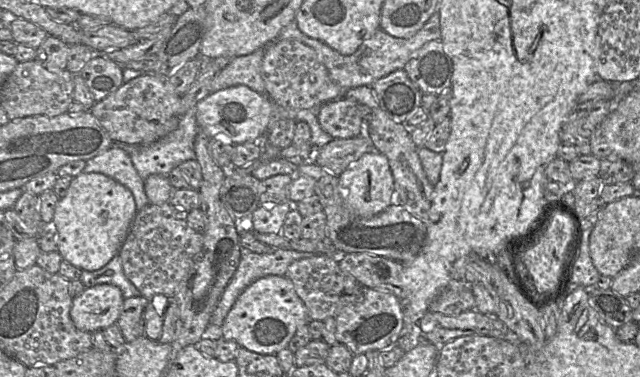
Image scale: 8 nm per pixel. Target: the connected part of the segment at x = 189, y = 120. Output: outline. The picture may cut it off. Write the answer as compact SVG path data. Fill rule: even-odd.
M196 106L180 118L177 128L165 137L149 145L113 143L112 147L86 161L83 173L100 173L125 186L132 193L137 211L150 204L145 194L143 181L152 174L168 176L171 170L187 160L195 160L194 141L199 133L196 121Z

